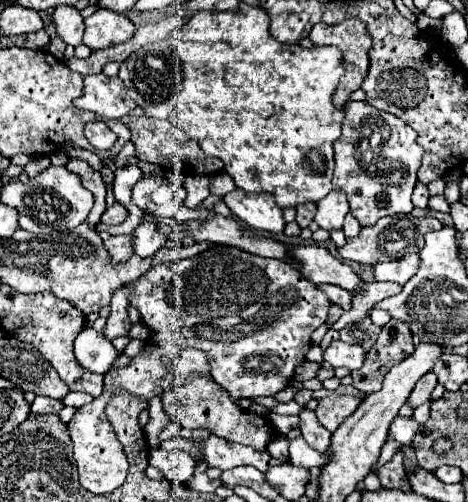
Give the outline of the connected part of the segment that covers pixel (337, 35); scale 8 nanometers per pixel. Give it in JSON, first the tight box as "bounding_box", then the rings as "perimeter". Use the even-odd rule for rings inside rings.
{"bounding_box":[310,17,372,109],"perimeter":[[[352,17],[350,19],[344,19],[338,25],[318,23],[310,31],[310,41],[314,45],[334,45],[334,47],[338,47],[342,51],[342,61],[344,61],[346,73],[342,75],[342,79],[338,83],[338,89],[336,89],[336,93],[332,97],[334,105],[338,109],[342,109],[344,103],[350,99],[350,93],[356,91],[356,89],[360,89],[360,83],[362,83],[362,79],[366,77],[366,71],[368,71],[368,49],[372,45],[372,39],[370,39],[370,35],[366,31],[366,25],[360,19],[352,19]]]}

